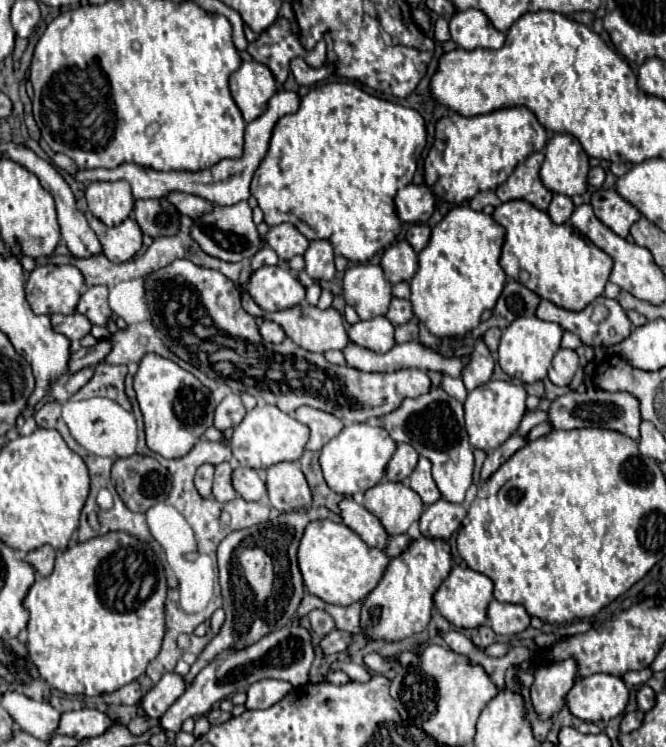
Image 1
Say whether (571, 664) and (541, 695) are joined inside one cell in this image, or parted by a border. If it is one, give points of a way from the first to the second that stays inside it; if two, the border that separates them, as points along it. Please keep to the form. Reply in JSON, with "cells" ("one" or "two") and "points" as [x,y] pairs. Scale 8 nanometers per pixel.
{"cells":"one","points":[[560,675]]}

